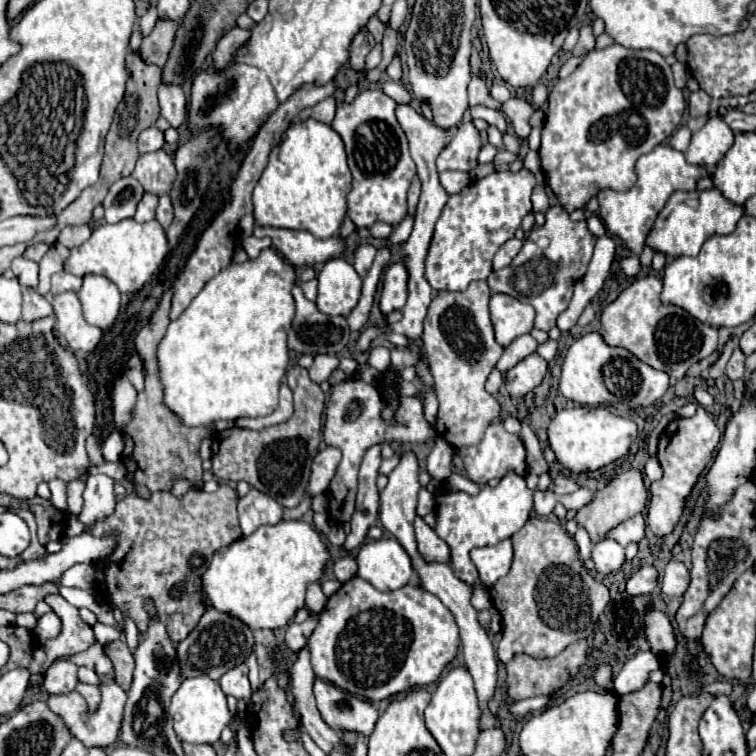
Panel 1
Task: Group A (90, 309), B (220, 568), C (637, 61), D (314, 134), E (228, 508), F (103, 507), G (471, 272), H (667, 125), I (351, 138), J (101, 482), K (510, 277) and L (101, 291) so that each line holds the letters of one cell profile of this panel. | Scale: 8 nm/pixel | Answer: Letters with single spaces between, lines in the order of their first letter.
A L
B
C H
D
E
F J
G
I
K

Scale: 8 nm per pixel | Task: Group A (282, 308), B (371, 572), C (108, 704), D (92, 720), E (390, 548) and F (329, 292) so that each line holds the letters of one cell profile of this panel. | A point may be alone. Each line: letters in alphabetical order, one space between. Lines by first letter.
A
B E
C D
F

